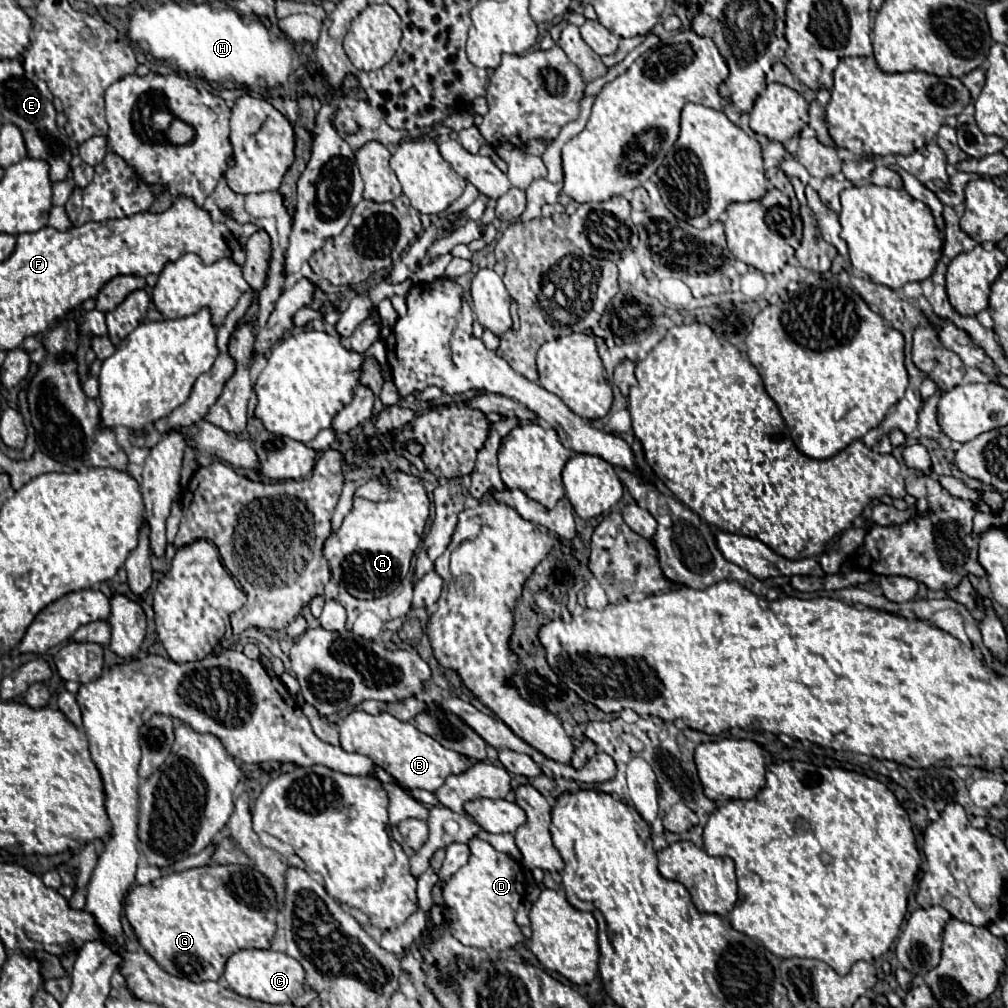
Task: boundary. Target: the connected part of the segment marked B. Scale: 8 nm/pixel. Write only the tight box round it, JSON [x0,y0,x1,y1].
[339,711,469,793]

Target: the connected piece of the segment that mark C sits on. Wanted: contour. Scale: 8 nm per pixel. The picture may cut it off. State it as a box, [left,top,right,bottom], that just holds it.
[225,949,305,1005]

